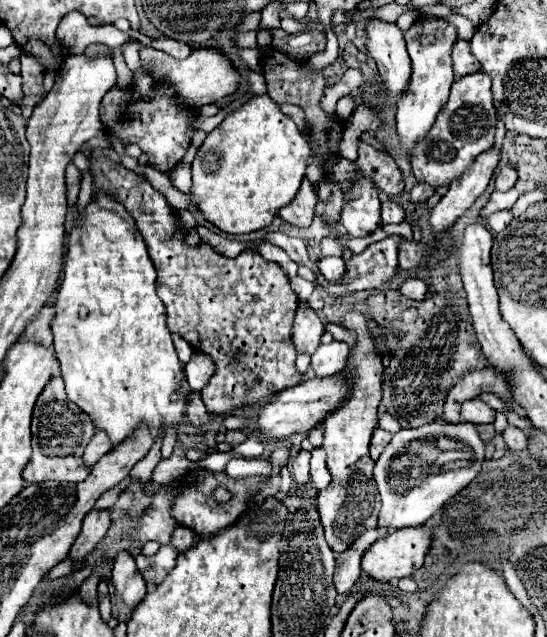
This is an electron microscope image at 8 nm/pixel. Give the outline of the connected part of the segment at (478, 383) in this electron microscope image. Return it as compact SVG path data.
M491 366L471 372L467 374L463 380L459 380L447 394L445 394L445 402L443 402L443 420L447 420L449 424L457 424L461 422L459 418L459 406L465 400L475 398L479 392L493 392L503 396L507 402L511 400L511 390L507 386L507 380L503 376L499 376Z

